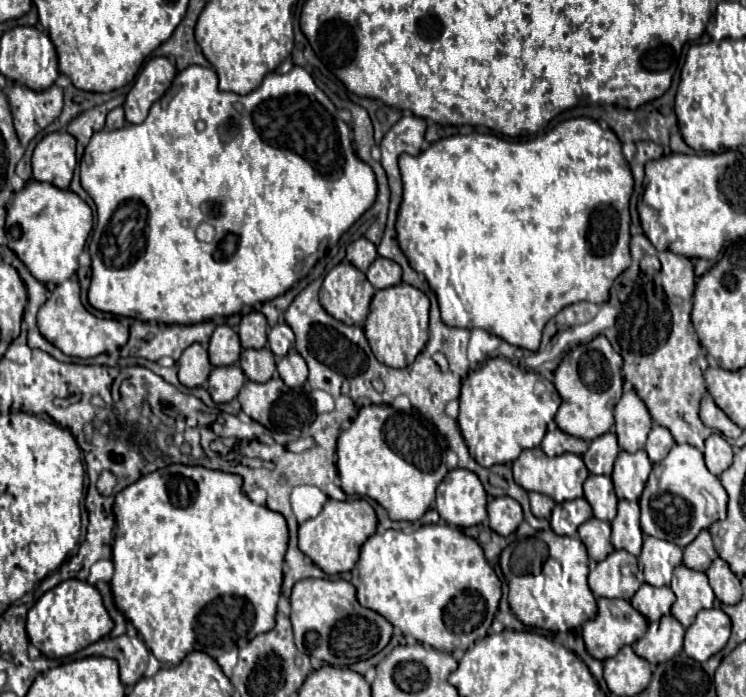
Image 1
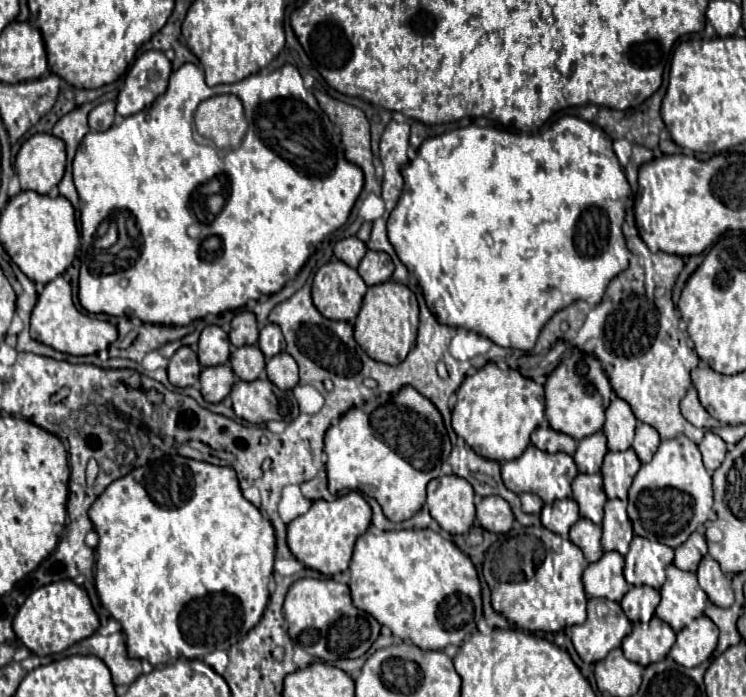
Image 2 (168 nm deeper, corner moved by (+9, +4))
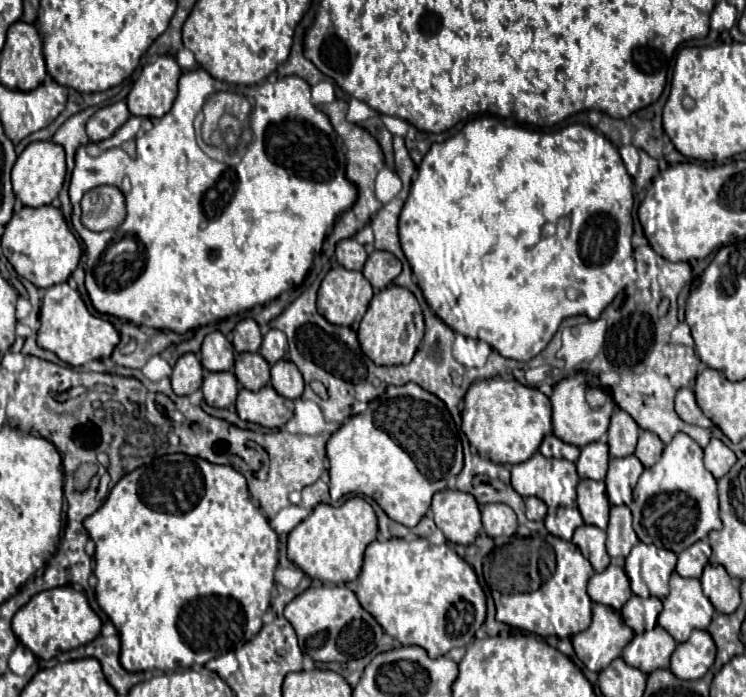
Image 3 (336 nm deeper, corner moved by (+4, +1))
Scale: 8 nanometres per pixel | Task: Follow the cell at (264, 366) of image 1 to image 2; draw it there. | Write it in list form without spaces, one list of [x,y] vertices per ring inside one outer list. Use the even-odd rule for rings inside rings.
[[[257,344],[233,348],[229,362],[231,362],[231,368],[235,370],[235,374],[247,382],[259,378],[259,374],[265,370],[265,356]]]

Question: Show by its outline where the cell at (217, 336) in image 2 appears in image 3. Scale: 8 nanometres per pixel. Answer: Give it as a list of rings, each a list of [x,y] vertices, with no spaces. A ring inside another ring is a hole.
[[[220,331],[206,335],[202,343],[202,367],[208,371],[230,371],[232,365],[234,365],[232,343]]]

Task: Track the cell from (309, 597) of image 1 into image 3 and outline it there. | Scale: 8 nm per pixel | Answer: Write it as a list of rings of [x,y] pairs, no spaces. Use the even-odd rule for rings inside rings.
[[[311,585],[286,605],[284,617],[294,627],[300,649],[314,661],[324,663],[346,663],[350,659],[360,659],[376,647],[384,633],[378,621],[362,609],[356,595],[348,587],[340,585]]]

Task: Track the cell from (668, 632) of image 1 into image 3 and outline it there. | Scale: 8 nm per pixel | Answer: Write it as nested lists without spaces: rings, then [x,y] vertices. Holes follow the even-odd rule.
[[[654,627],[640,637],[638,653],[632,653],[632,641],[624,647],[622,659],[630,665],[640,669],[642,673],[652,673],[656,669],[666,669],[670,665],[670,655],[676,649],[676,641],[670,637],[668,631]]]

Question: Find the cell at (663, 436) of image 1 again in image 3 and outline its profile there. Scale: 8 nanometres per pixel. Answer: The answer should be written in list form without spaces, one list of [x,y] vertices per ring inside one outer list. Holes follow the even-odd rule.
[[[640,431],[640,437],[638,437],[638,445],[636,445],[636,453],[634,455],[642,461],[644,467],[652,467],[660,459],[662,449],[664,449],[664,445],[662,445],[662,441],[654,433]]]

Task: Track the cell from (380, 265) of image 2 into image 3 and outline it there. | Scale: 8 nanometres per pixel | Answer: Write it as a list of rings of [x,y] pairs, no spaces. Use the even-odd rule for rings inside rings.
[[[374,251],[368,257],[362,273],[364,273],[364,277],[368,277],[368,281],[374,289],[384,289],[394,277],[400,275],[400,269],[402,269],[400,261],[392,253]]]

